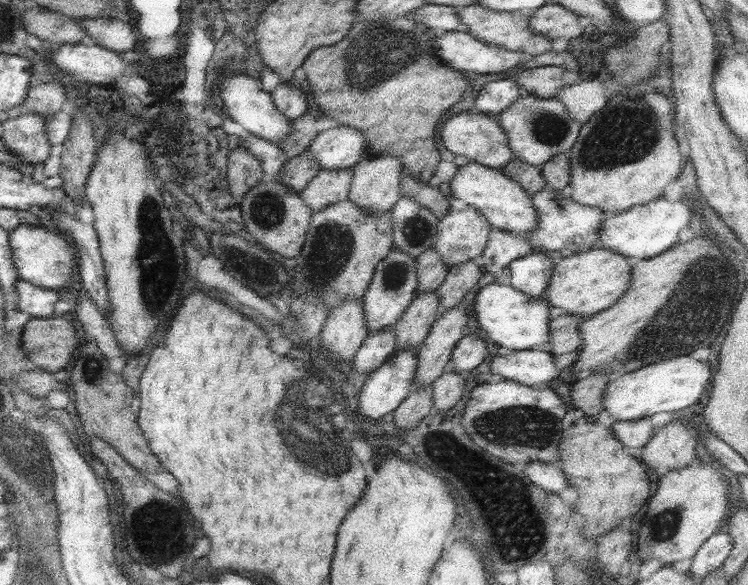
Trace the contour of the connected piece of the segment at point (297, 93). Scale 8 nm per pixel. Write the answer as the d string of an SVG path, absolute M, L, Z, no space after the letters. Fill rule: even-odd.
M290 82L281 83L269 92L269 95L274 108L288 120L293 121L306 113L308 96L304 91L304 85L296 87Z

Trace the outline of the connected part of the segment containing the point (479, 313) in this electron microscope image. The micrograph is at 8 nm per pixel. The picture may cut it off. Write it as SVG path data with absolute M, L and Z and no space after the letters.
M493 282L477 290L472 307L477 325L485 334L484 340L507 350L531 350L535 346L541 346L545 344L546 335L550 332L549 305L542 294L531 297L523 291L513 289L511 285L501 286Z

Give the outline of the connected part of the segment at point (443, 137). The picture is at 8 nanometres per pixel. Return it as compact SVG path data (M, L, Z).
M461 112L449 118L439 130L439 140L454 156L463 156L470 162L492 169L498 170L512 159L511 149L507 145L507 137L495 117L482 115L478 112Z

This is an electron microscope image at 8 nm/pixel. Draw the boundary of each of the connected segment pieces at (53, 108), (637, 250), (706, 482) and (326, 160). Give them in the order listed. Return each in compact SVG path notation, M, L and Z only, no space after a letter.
M55 82L38 84L31 86L28 89L22 104L17 107L11 108L1 118L14 118L22 116L23 114L38 114L38 116L47 116L57 113L61 104L66 101L65 89L63 86Z
M661 196L647 204L631 206L630 209L607 216L602 220L594 248L601 247L623 255L627 263L632 265L637 261L657 256L675 245L679 230L687 227L691 214L693 212L690 199L686 196L674 202L667 201Z
M693 457L691 464L679 467L677 470L669 470L658 478L657 488L646 501L647 510L637 530L635 546L637 558L645 560L661 560L662 567L670 566L675 561L682 561L693 557L699 546L707 541L716 531L726 526L727 502L729 502L729 482L714 463L703 463L698 457Z
M343 125L318 132L307 149L319 169L352 168L365 155L361 131Z

